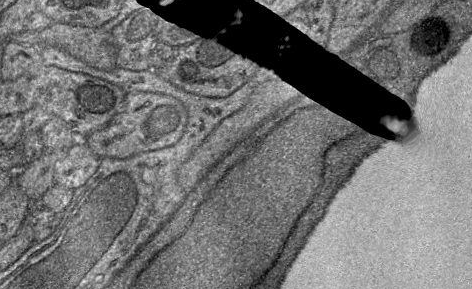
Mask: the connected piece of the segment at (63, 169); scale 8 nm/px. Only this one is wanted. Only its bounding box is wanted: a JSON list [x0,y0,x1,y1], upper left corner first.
[55,137,103,189]

